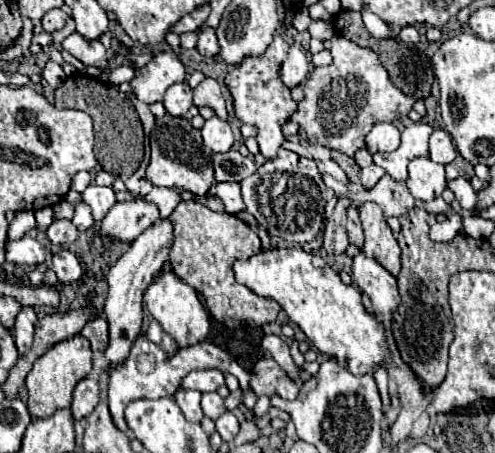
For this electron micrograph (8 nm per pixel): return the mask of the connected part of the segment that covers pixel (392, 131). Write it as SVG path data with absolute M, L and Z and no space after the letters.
M377 123L365 137L369 153L395 151L401 143L401 133L393 123Z

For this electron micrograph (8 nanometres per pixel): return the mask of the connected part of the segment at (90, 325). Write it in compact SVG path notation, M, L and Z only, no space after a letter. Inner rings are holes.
M95 317L95 319L87 321L81 335L85 339L89 339L93 349L105 351L105 347L107 347L107 321L105 321L105 317Z

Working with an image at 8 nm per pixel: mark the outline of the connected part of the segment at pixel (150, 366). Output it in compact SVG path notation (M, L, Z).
M139 335L137 341L133 343L133 349L127 357L127 361L119 367L119 369L113 369L109 373L108 384L108 405L111 415L113 415L113 421L115 425L121 429L121 431L127 431L127 425L123 421L123 411L127 407L129 401L133 399L139 399L139 397L151 397L151 399L159 399L159 397L173 397L175 389L181 387L181 381L183 377L189 373L189 371L195 371L195 369L209 369L209 367L215 367L215 369L221 369L223 373L231 373L239 379L239 385L243 389L243 405L251 411L257 397L253 391L249 391L249 373L231 357L227 355L225 351L221 351L217 345L209 343L209 341L201 341L201 343L195 343L195 345L187 345L187 347L179 347L175 351L175 355L165 355L165 351L155 345L153 341L147 339L147 335Z

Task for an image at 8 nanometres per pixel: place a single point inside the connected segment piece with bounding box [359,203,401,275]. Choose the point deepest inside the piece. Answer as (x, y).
(380, 244)

